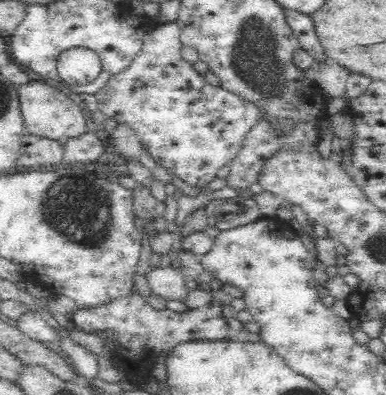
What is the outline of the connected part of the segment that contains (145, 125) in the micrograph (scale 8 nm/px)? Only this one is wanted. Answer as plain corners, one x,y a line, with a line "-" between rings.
177,21
159,23
146,35
141,51
133,57
131,65
125,72
111,77
101,91
95,93
98,109
117,123
127,122
137,130
141,145
147,148
155,161
165,166
169,173
177,174
195,191
202,191
216,178
217,170
233,161
245,139
247,132
259,121
269,121
272,116
265,106
257,102
245,101
244,97
230,93
220,85
207,83
203,75
193,70
192,64
181,59
179,49
180,29

